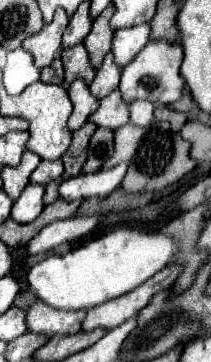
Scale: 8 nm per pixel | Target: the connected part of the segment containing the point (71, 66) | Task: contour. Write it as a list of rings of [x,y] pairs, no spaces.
[[[83,42],[77,46],[65,48],[61,52],[61,60],[65,64],[65,86],[69,86],[71,80],[75,80],[75,76],[85,78],[87,84],[91,84],[91,80],[95,78],[95,68],[91,68],[91,60],[87,56]]]

